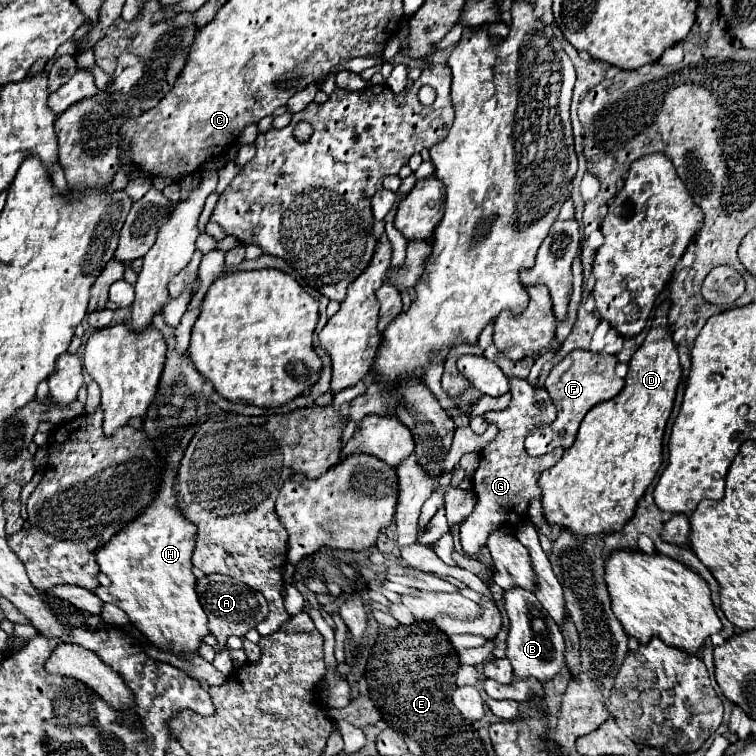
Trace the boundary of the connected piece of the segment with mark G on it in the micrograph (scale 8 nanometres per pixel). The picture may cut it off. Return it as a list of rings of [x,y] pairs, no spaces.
[[[510,378],[510,394],[512,394],[512,402],[508,404],[506,410],[484,414],[484,420],[488,424],[498,426],[498,434],[492,442],[486,444],[486,448],[480,454],[480,466],[472,478],[478,504],[474,512],[460,526],[460,544],[468,556],[476,556],[480,546],[486,544],[488,534],[498,526],[506,526],[506,524],[510,526],[526,520],[530,500],[542,496],[542,490],[538,486],[540,474],[546,468],[552,468],[564,454],[562,448],[556,448],[540,458],[532,458],[524,448],[524,440],[534,426],[550,424],[556,418],[556,408],[552,406],[548,392],[544,388],[528,384],[528,380]]]

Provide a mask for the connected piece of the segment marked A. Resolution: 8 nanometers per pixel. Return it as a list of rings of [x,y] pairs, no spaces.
[[[222,574],[204,576],[196,584],[196,592],[198,592],[200,604],[208,616],[208,630],[218,640],[216,652],[224,650],[228,636],[242,638],[250,628],[260,624],[268,614],[268,602],[264,600],[264,596],[258,594],[256,590],[248,588],[246,584],[238,582],[236,578],[230,578],[230,576],[222,576]]]

